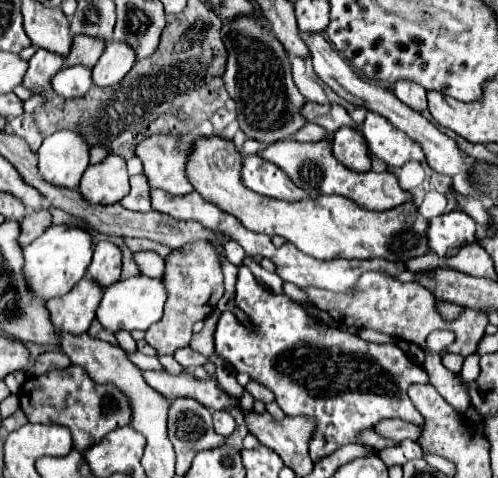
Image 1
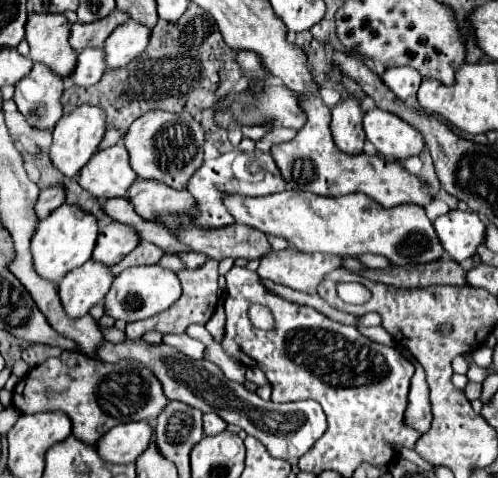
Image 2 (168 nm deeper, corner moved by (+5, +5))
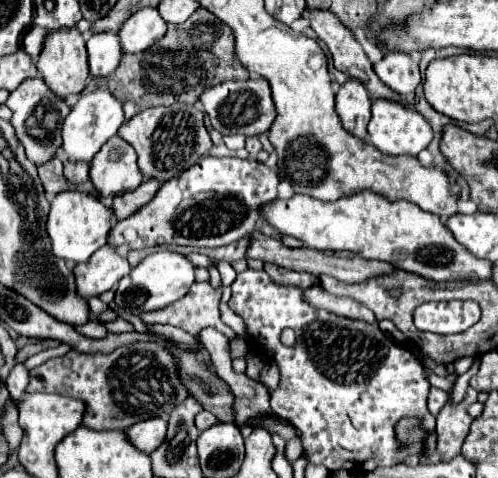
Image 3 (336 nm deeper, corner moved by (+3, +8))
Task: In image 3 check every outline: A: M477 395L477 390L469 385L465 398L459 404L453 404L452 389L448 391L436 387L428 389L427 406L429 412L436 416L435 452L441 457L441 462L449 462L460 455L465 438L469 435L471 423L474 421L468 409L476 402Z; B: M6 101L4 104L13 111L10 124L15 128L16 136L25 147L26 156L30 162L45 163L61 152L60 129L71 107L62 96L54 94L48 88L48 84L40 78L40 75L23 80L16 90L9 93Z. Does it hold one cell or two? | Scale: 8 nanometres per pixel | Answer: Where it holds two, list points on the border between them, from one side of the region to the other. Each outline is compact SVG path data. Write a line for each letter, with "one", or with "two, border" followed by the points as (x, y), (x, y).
A: two, border (446, 391), (444, 404), (438, 410), (436, 417)
B: one

